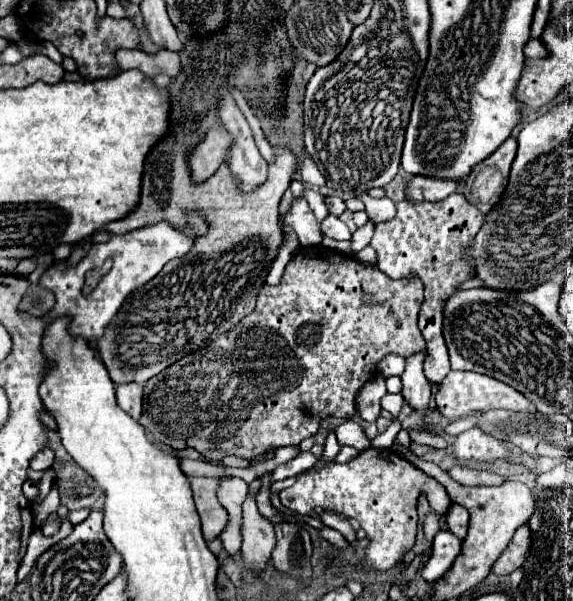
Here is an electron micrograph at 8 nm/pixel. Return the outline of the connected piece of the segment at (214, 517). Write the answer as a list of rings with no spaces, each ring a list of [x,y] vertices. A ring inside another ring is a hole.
[[[188,475],[188,483],[194,493],[194,503],[202,521],[202,535],[206,543],[216,539],[228,521],[228,513],[216,497],[216,489],[224,479],[230,479],[230,477],[190,477]]]

